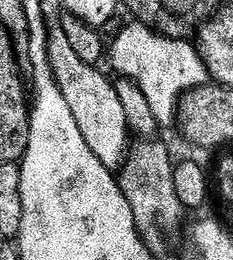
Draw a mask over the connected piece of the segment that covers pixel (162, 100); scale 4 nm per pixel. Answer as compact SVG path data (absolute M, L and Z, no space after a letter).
M131 22L113 40L110 40L110 60L117 77L133 80L150 102L150 110L160 126L176 124L176 111L180 100L190 90L209 83L206 66L197 52L195 43L188 40L171 40L159 36L152 28L139 22Z

